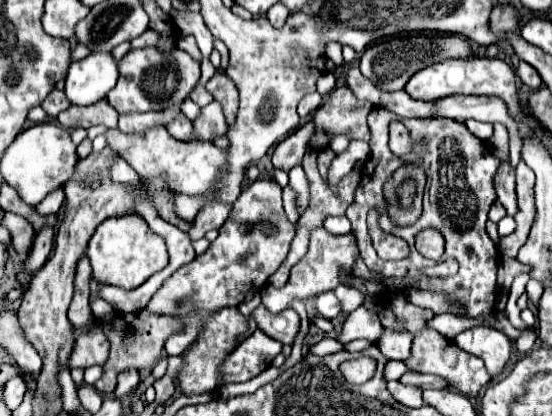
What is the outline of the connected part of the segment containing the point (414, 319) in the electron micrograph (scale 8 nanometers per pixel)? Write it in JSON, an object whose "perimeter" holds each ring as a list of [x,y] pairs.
{"perimeter":[[[393,294],[389,296],[387,304],[391,306],[391,310],[399,316],[399,318],[405,318],[407,320],[407,330],[415,334],[415,340],[413,340],[413,348],[411,348],[411,358],[405,362],[409,368],[417,370],[417,372],[427,372],[427,374],[437,374],[437,376],[443,376],[447,378],[449,382],[453,382],[453,386],[469,396],[469,398],[475,398],[479,396],[481,388],[483,386],[489,386],[491,382],[491,376],[485,368],[485,364],[477,358],[477,356],[471,356],[467,352],[463,352],[461,348],[457,348],[457,344],[445,336],[441,336],[439,332],[435,332],[433,328],[427,328],[425,326],[425,316],[433,316],[431,310],[423,310],[423,308],[417,308],[413,306],[403,294]]]}

